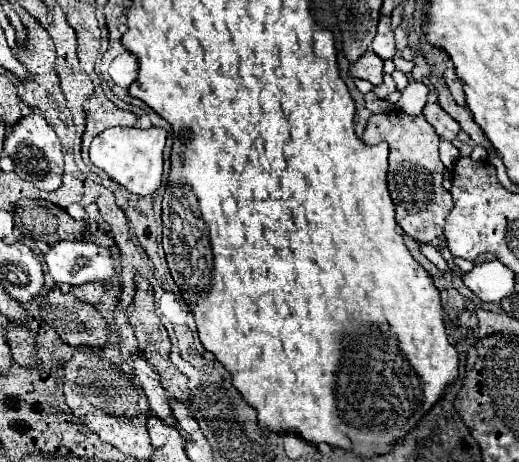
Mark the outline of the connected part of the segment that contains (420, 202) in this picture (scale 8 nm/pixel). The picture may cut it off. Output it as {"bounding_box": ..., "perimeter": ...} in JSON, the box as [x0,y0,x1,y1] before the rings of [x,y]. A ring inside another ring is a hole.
{"bounding_box":[364,110,452,244],"perimeter":[[[394,110],[386,114],[374,114],[368,118],[364,144],[378,144],[386,140],[390,144],[390,168],[388,168],[388,188],[394,198],[412,198],[396,200],[396,222],[416,242],[440,244],[444,238],[444,222],[452,210],[452,196],[442,186],[444,164],[438,158],[438,136],[434,128],[426,122],[424,116],[410,116],[406,112]],[[412,150],[412,152],[410,152]],[[422,232],[422,234],[420,234]]]}

